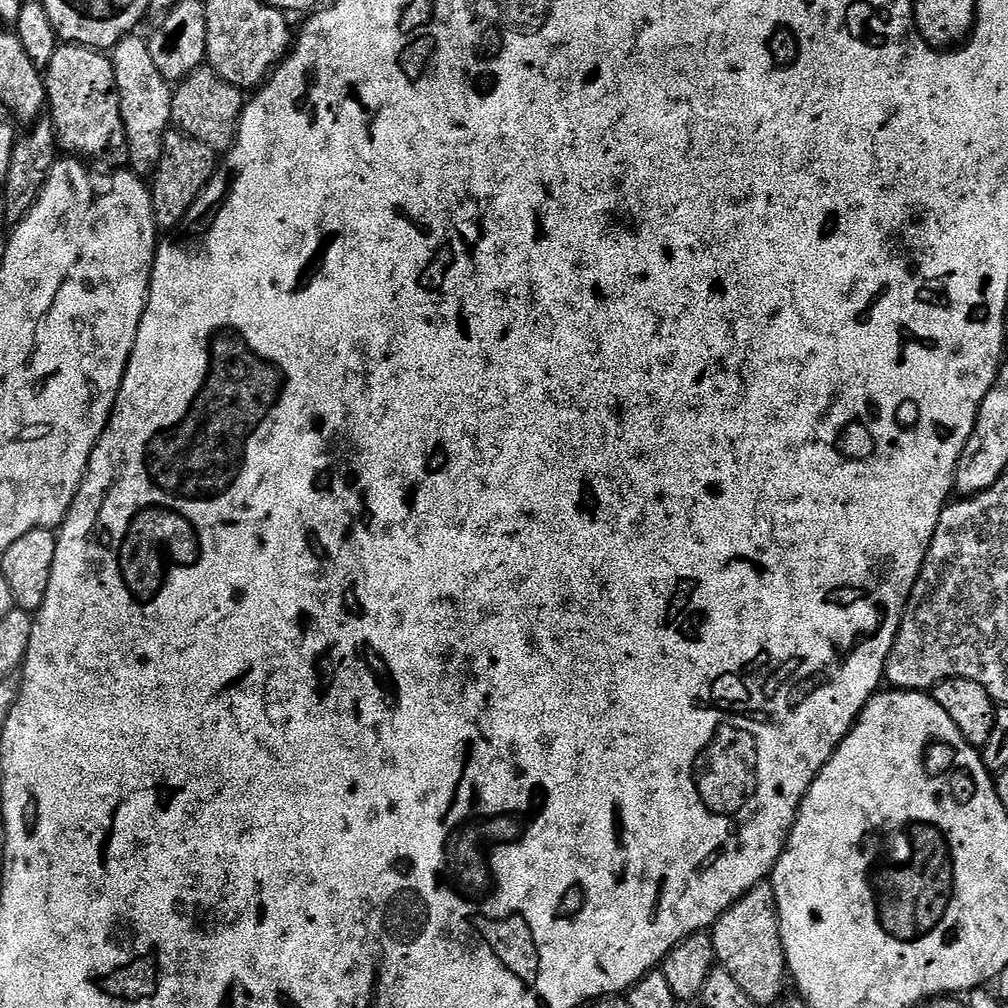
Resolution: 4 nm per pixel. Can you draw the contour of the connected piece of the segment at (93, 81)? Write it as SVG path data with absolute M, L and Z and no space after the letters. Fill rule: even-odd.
M64 44L57 47L54 58L50 58L50 66L43 78L44 88L48 91L46 108L56 130L57 145L63 151L65 148L68 151L65 153L72 158L83 158L88 162L105 160L112 164L108 166L127 165L128 143L111 59L95 48Z

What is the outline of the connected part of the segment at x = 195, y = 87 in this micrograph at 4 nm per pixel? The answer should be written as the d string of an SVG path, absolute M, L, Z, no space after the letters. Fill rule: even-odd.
M205 66L175 85L172 94L172 124L175 131L210 146L210 150L218 154L226 154L236 143L245 103L246 96L241 89L227 84L217 72Z

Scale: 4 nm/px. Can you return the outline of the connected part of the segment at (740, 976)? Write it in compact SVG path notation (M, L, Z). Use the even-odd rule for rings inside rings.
M771 883L756 884L743 898L734 902L716 919L710 929L719 967L726 969L738 981L757 1006L772 1004L784 992L788 963L782 946L780 915Z

